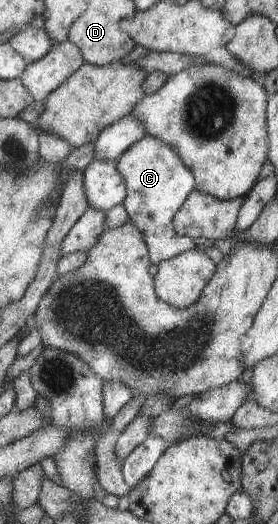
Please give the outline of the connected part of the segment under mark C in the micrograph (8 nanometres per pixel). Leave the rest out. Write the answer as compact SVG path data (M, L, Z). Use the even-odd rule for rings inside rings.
M145 134L143 139L124 151L117 161L117 169L127 182L127 195L122 204L128 210L131 221L144 234L152 263L158 264L197 247L199 242L178 234L172 222L184 201L196 191L195 174L180 154L161 138Z

